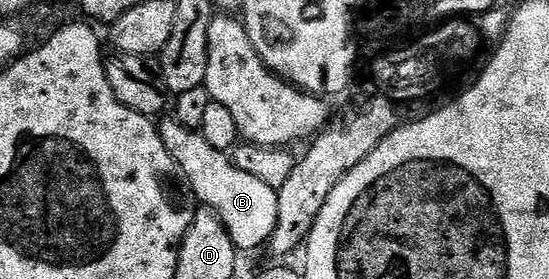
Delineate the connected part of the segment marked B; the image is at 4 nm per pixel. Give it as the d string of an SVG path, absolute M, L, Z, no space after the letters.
M177 119L163 120L158 125L158 133L162 136L164 147L168 147L170 154L174 156L174 162L177 163L178 169L186 182L190 185L190 192L205 208L215 209L224 223L228 227L228 233L232 235L232 243L239 251L255 251L267 244L270 236L274 234L276 219L278 218L278 190L271 182L265 182L258 179L255 175L250 175L242 171L240 167L234 164L229 152L212 147L208 139L204 139L202 132L196 129L190 129L182 125Z

